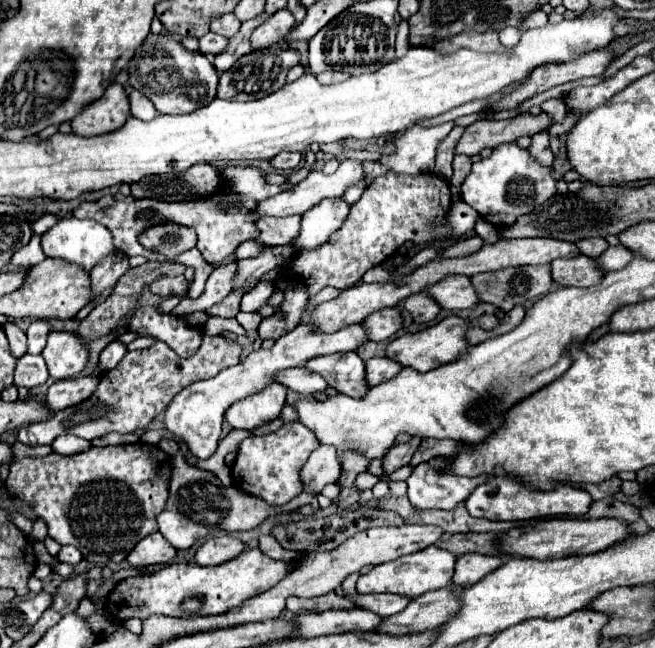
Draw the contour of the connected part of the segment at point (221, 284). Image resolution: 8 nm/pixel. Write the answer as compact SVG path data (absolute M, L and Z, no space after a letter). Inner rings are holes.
M236 262L216 266L214 272L210 274L208 282L206 282L206 288L204 288L202 296L196 298L196 300L182 300L182 304L188 302L186 310L182 308L182 312L198 312L198 310L206 312L208 308L212 308L214 304L224 300L232 292L234 274L236 274Z

